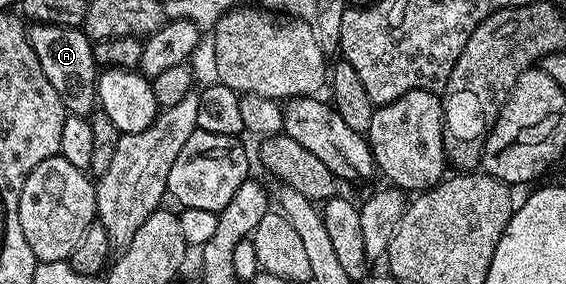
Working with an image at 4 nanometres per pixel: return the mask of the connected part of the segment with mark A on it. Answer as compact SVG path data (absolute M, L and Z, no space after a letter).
M33 23L28 28L28 41L34 46L34 54L38 54L38 62L42 65L42 74L50 78L50 86L62 98L65 113L74 116L91 117L97 107L96 77L98 65L92 53L93 41L80 28L67 28L53 24Z

